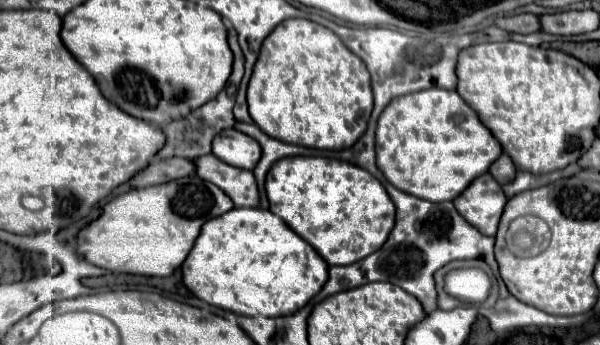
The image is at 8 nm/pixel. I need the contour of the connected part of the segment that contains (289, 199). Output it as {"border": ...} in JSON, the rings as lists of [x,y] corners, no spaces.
{"border":[[[289,156],[271,166],[265,178],[269,210],[309,242],[329,264],[353,264],[379,250],[395,224],[395,206],[367,170],[323,156]]]}

